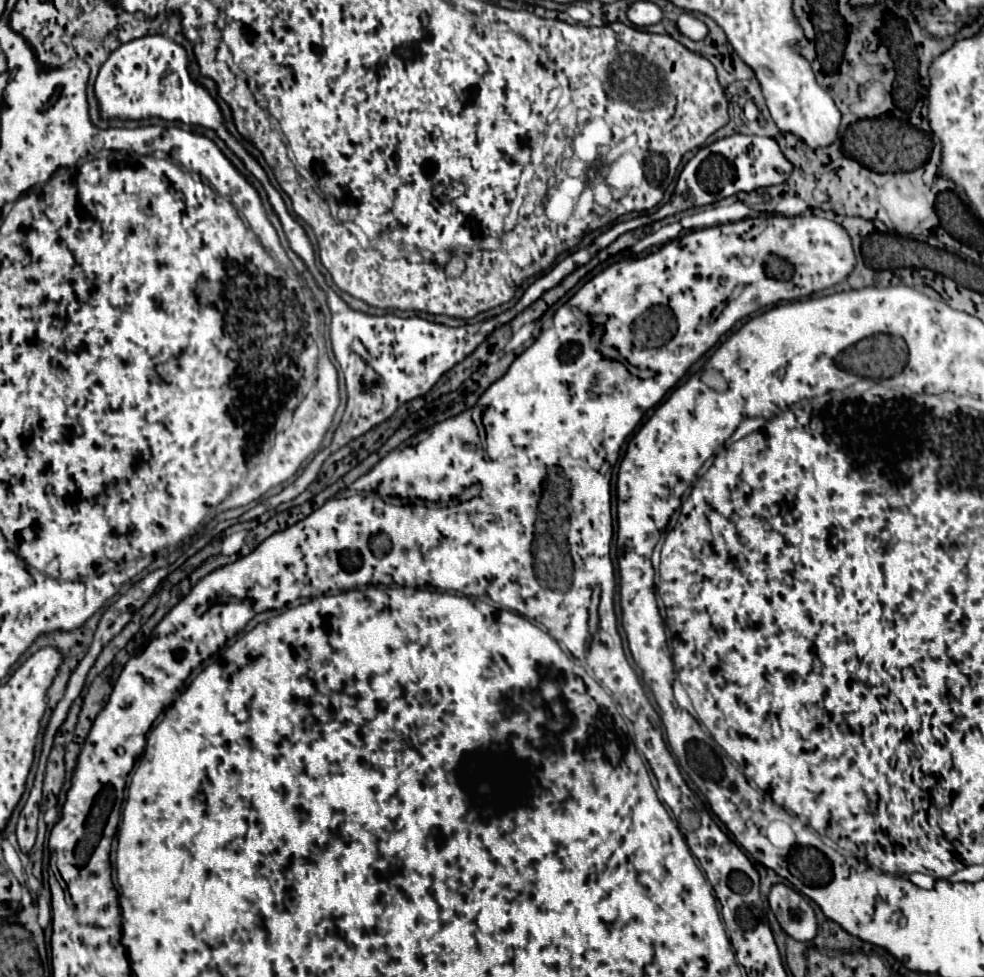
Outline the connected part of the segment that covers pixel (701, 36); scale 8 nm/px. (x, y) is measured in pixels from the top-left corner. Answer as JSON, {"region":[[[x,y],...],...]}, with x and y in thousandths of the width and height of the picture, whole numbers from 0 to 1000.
{"region":[[[694,12],[694,14],[688,18],[688,27],[690,27],[690,31],[692,31],[698,39],[702,39],[702,41],[706,41],[706,43],[716,41],[716,37],[721,35],[716,23],[710,20],[710,18],[708,18],[706,14],[702,14],[702,12]]]}

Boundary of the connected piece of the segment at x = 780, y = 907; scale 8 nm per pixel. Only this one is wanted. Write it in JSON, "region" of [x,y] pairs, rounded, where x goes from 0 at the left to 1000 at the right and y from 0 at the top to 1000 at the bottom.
{"region":[[[788,905],[782,915],[782,927],[794,950],[812,964],[822,964],[830,956],[830,940],[818,917],[798,905]]]}

